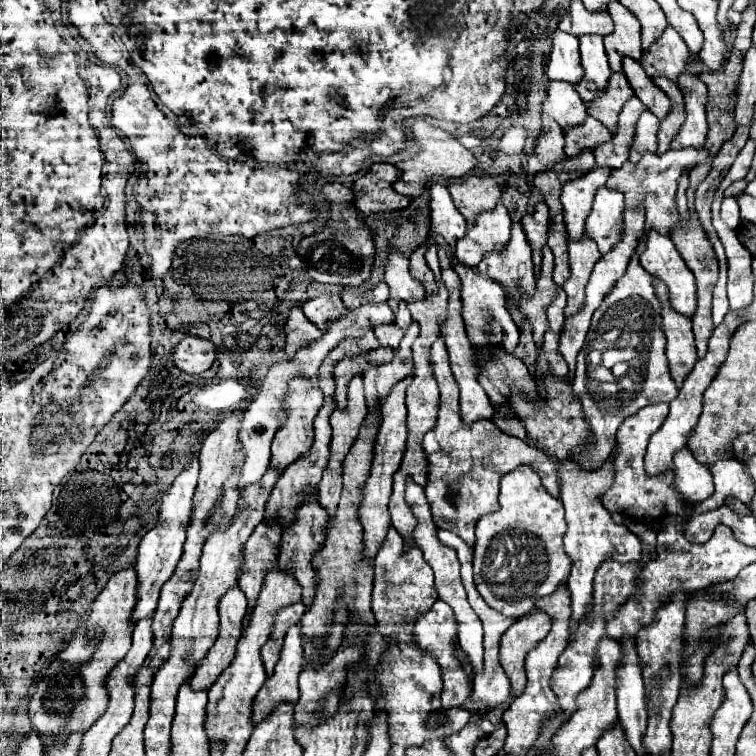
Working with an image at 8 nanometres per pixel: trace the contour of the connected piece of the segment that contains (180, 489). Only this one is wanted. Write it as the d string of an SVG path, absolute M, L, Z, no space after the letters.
M197 455L191 457L189 465L175 477L173 485L163 493L163 503L161 503L161 513L155 529L151 529L141 545L139 545L139 557L137 557L137 609L133 609L133 623L141 617L153 617L157 601L159 601L159 591L163 583L173 575L181 555L183 555L183 543L185 543L185 531L189 525L189 515L193 511L193 495L197 489L197 475L199 475L199 459Z

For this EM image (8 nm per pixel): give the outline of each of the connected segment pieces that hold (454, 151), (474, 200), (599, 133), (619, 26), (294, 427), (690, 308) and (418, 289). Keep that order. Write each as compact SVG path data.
M419 119L415 121L415 127L413 127L413 135L415 135L415 141L419 143L419 153L411 159L407 159L407 163L397 163L397 167L403 171L403 177L397 179L393 183L393 189L401 195L409 195L409 197L417 197L423 193L423 189L427 187L427 183L431 183L433 179L451 179L451 177L463 177L467 173L471 173L475 167L477 167L477 159L475 155L465 149L457 139L455 135L439 129L439 127L433 127L429 125L427 121Z
M471 175L461 183L451 183L449 193L469 225L473 225L477 213L493 209L501 197L501 191L491 175Z
M587 117L583 125L565 129L565 153L567 157L573 157L573 153L579 153L581 149L595 149L597 145L609 141L609 137L611 133L605 125L593 117Z
M617 1L609 5L609 15L615 23L615 31L605 37L605 51L611 71L623 71L621 61L625 57L641 59L641 25L637 17Z
M293 379L289 383L283 405L285 405L287 419L285 419L285 425L277 431L277 435L273 439L271 465L269 465L269 467L277 465L277 469L281 469L281 471L285 469L285 465L291 465L293 461L297 461L297 457L301 457L301 453L309 453L311 443L313 443L313 419L323 405L323 393L321 393L321 389L313 389L311 383L305 379Z
M651 231L645 243L647 247L641 253L643 269L665 281L669 289L669 303L677 309L677 313L693 317L697 309L695 277L691 275L683 257L677 253L673 241L665 235L659 235L657 231Z
M391 251L389 263L385 267L385 283L389 285L389 307L393 309L393 313L397 313L399 301L411 303L421 301L421 297L425 297L423 285L415 281L409 273L409 259L399 255L397 251Z

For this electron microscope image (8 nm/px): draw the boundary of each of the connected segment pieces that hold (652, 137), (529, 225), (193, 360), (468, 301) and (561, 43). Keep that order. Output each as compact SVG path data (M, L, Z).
M645 111L639 117L637 123L637 133L633 139L633 149L631 149L631 161L639 161L641 153L655 153L657 151L657 117L651 111Z
M539 203L537 211L533 215L523 217L523 231L527 235L527 241L533 249L533 263L535 269L541 269L541 249L545 247L545 233L549 231L549 213L547 205Z
M185 337L173 351L173 363L189 375L199 375L215 363L215 353L217 347L211 341L201 337Z
M455 263L453 267L461 280L462 314L464 322L469 325L471 345L475 349L481 349L481 345L501 345L501 349L513 353L519 343L519 329L505 307L503 289L493 280L480 276L474 268L461 263Z
M555 31L547 77L549 81L565 81L571 85L577 85L577 81L581 81L581 57L577 37Z

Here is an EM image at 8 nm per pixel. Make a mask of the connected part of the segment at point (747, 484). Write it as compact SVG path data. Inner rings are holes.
M727 459L727 461L717 461L715 465L709 467L715 479L715 493L697 503L693 507L693 514L700 514L717 509L725 503L725 497L733 495L741 499L745 505L751 503L753 499L753 481L749 481L749 473L745 473L745 465L737 459Z

